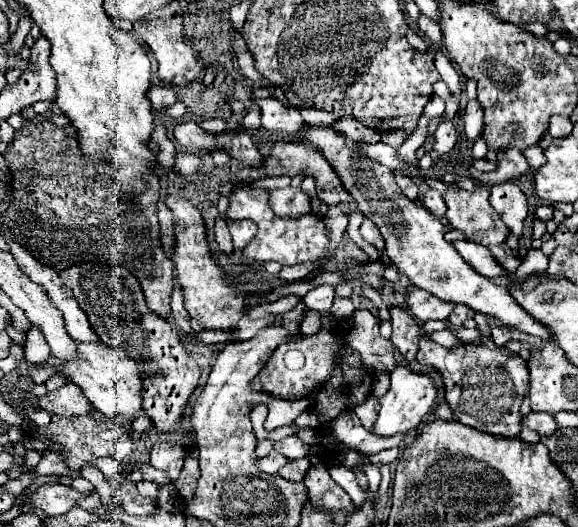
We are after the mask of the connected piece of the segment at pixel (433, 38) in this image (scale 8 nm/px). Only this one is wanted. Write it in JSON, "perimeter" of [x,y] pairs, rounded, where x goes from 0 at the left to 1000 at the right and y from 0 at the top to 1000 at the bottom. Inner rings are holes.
{"perimeter":[[[727,30],[727,34],[723,34],[723,53],[727,53],[727,61],[730,61],[737,72],[744,72],[744,80],[751,80],[751,83],[761,83],[761,80],[765,80],[761,49],[758,49],[751,38],[744,38],[744,34],[737,34],[737,30]]]}

